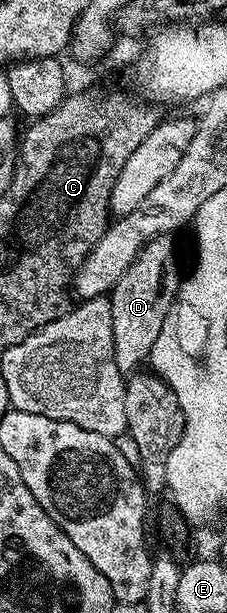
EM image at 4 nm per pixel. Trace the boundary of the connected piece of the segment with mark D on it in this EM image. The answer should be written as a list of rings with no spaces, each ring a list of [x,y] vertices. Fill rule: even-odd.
[[[166,236],[148,242],[131,268],[127,268],[123,280],[119,280],[108,295],[113,321],[113,359],[119,372],[126,376],[132,375],[140,367],[137,366],[140,362],[149,362],[149,353],[155,340],[159,340],[163,320],[167,320],[167,312],[181,290],[183,270],[181,274],[173,241],[172,237]]]

